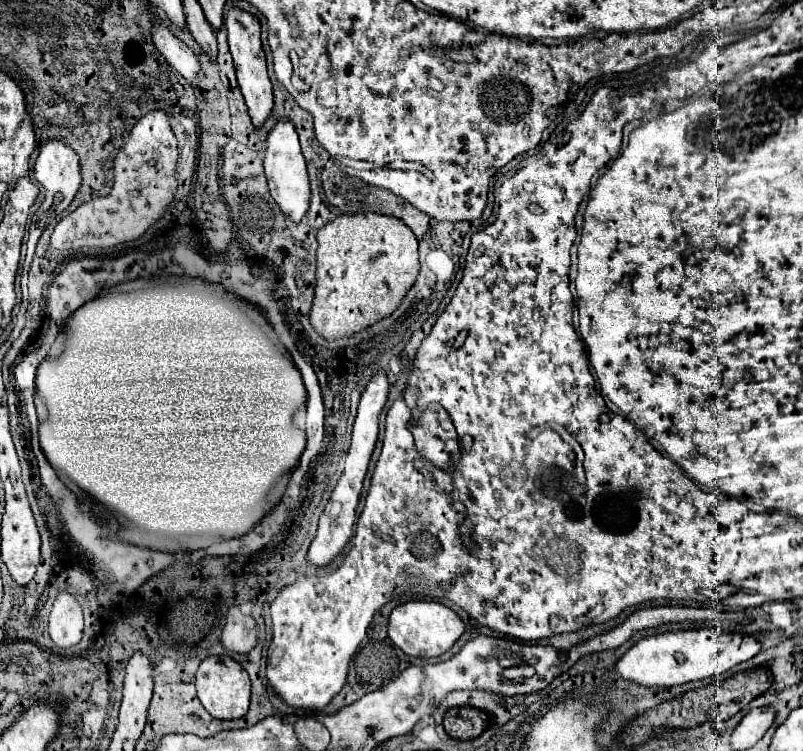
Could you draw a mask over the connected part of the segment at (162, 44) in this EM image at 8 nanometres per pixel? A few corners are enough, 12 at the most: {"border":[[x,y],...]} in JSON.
{"border":[[164,25],[154,45],[188,81],[200,75],[198,55]]}

